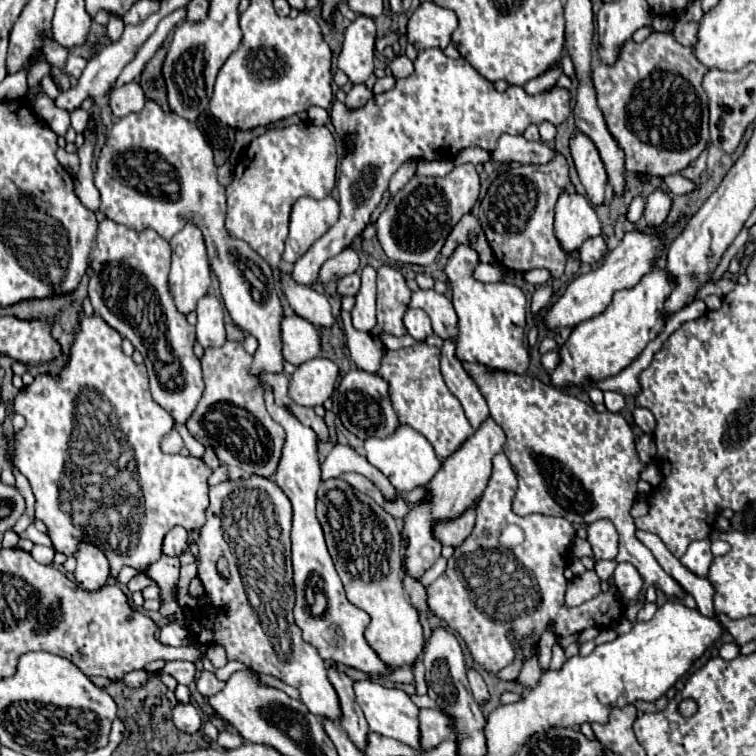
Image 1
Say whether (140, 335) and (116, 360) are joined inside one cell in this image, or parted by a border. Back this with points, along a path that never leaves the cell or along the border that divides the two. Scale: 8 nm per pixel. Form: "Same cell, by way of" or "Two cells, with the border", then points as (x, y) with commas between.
Two cells, with the border (95, 313), (101, 316), (106, 324), (115, 328), (123, 336), (123, 339)

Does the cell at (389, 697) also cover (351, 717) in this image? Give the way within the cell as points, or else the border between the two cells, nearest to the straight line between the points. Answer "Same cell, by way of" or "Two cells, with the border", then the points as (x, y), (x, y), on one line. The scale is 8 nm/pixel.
Two cells, with the border (355, 682), (353, 687), (356, 702), (360, 705), (371, 731)

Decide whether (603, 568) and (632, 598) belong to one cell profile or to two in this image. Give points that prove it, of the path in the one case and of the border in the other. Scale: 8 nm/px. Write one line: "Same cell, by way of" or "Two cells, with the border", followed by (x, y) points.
Two cells, with the border (612, 580), (613, 569), (616, 569), (617, 563)

